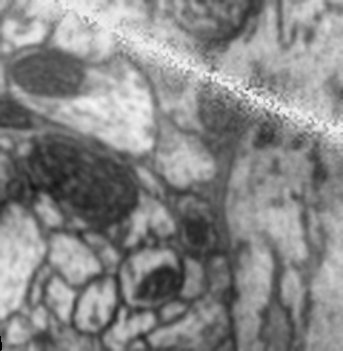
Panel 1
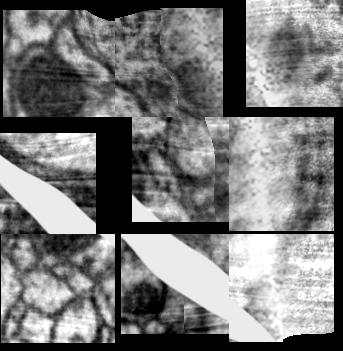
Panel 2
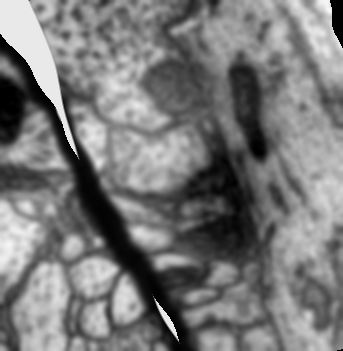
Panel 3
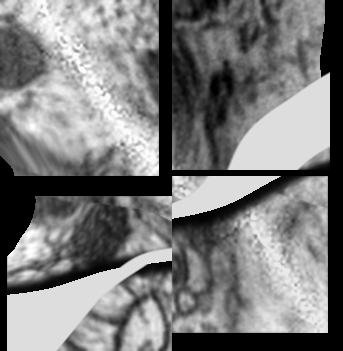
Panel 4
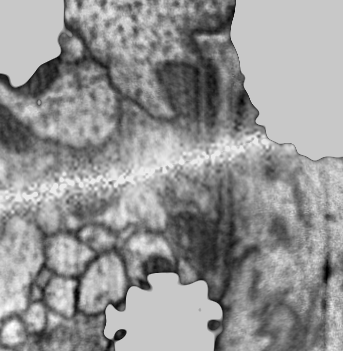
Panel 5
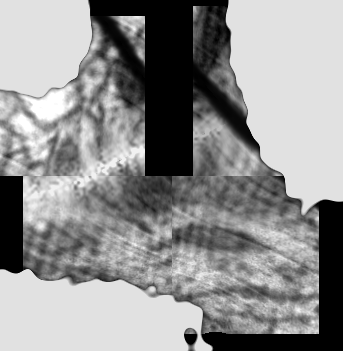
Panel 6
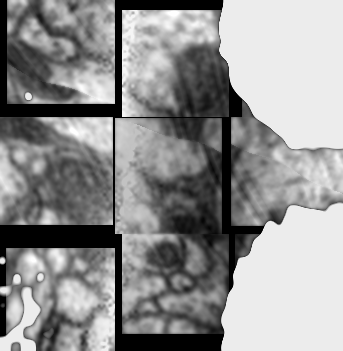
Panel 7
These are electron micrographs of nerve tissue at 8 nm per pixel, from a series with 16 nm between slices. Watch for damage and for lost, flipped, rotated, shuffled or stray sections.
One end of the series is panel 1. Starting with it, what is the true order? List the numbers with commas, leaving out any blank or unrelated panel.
1, 2, 7, 4, 5, 6, 3

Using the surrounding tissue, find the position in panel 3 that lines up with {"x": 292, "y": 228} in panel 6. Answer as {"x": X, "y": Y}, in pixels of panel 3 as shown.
{"x": 207, "y": 42}

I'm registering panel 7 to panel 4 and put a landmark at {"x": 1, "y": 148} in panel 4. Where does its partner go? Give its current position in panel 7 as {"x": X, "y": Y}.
{"x": 35, "y": 136}

